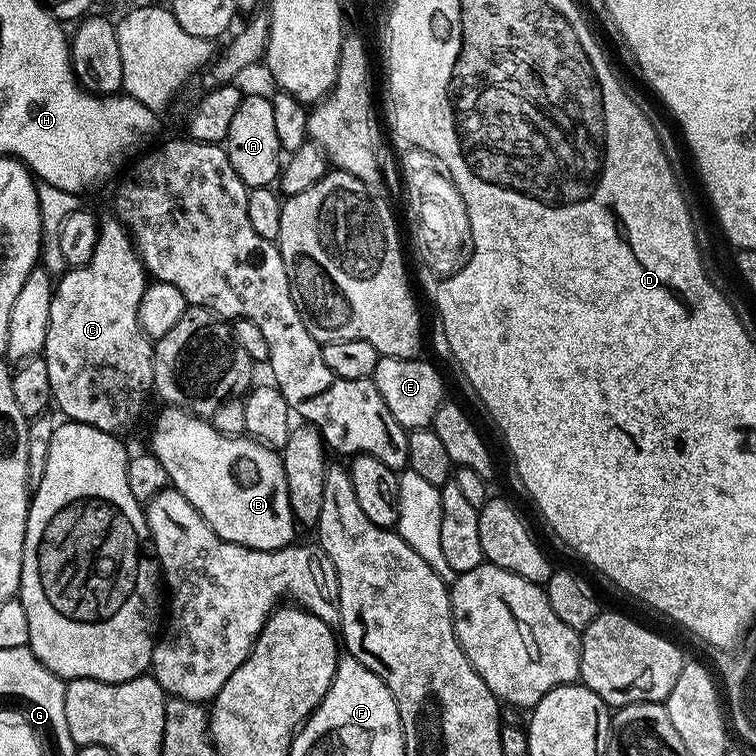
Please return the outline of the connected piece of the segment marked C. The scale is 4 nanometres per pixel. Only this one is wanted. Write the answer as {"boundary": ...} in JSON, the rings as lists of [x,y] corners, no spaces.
{"boundary":[[[115,218],[109,220],[101,219],[98,227],[98,242],[94,246],[94,254],[90,262],[86,262],[81,268],[68,268],[55,281],[52,290],[52,301],[50,302],[50,326],[46,326],[46,342],[42,353],[46,362],[46,371],[50,374],[50,390],[55,407],[60,407],[65,412],[68,420],[77,420],[79,424],[94,426],[103,432],[113,434],[124,434],[127,428],[132,428],[140,420],[140,415],[144,412],[144,407],[148,404],[148,395],[153,395],[152,387],[152,346],[153,341],[149,340],[148,335],[140,329],[138,322],[138,302],[142,302],[142,294],[148,287],[150,280],[144,270],[144,263],[140,261],[140,255],[136,253],[136,246],[128,235],[128,229]]]}

